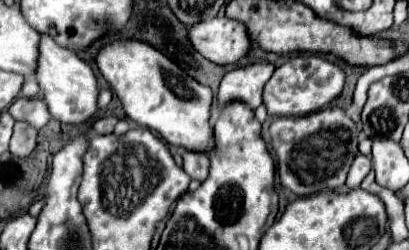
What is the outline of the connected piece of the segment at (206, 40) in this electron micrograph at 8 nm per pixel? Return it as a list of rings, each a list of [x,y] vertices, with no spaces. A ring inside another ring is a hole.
[[[227,16],[187,26],[187,38],[203,58],[215,64],[235,64],[251,46],[245,28]]]

